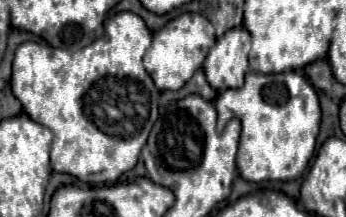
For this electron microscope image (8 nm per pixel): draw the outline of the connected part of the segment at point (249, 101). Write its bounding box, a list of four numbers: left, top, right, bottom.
[215,71,321,181]

